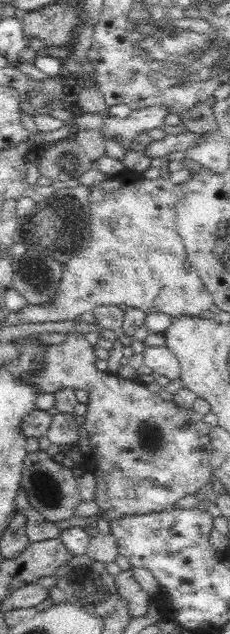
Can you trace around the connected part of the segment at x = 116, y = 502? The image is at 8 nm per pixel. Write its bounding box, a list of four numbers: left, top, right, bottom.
[29,332,212,522]

